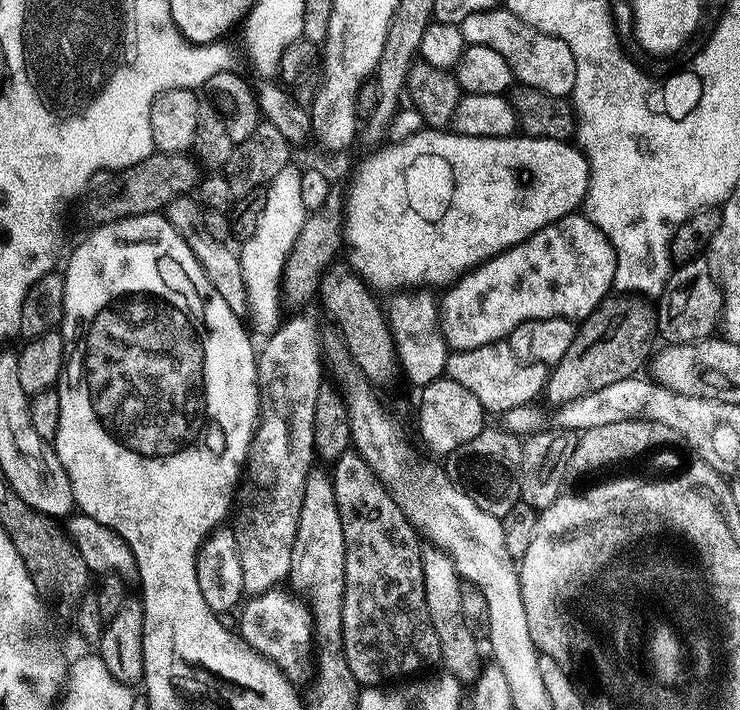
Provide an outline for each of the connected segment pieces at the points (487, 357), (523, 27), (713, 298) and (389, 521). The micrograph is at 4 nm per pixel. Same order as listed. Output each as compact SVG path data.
M497 342L449 351L444 371L447 379L458 382L458 386L466 386L466 390L470 390L470 394L482 402L485 413L509 414L516 407L533 403L535 396L543 393L550 368L547 364L526 364L516 357L506 342Z
M503 6L470 14L465 20L459 21L458 27L465 45L477 44L490 46L490 50L498 50L498 54L506 58L513 77L523 87L537 88L547 96L571 97L576 81L574 54L570 54L570 46L566 46L566 42L562 42L557 36L551 36L522 22L522 18Z
M697 258L690 264L679 265L672 277L665 279L655 305L655 331L668 344L694 344L709 339L717 331L722 316L724 297L719 283L712 281L703 259Z
M351 450L342 453L330 475L344 535L344 599L339 619L344 635L343 657L350 666L350 674L354 674L357 685L380 686L385 682L411 677L416 674L411 672L419 668L439 665L440 642L430 622L424 593L421 537L360 452Z

